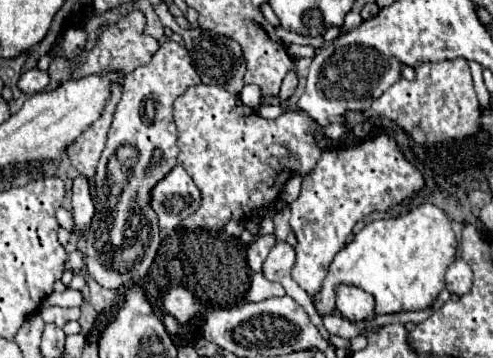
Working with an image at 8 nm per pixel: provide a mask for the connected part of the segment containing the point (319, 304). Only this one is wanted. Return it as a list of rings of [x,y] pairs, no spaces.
[[[424,203],[412,209],[406,215],[394,217],[394,219],[382,219],[368,223],[344,249],[340,249],[328,269],[328,275],[324,279],[322,289],[312,297],[314,307],[318,315],[330,315],[332,313],[332,295],[336,293],[336,287],[346,283],[360,287],[374,295],[376,299],[376,315],[384,313],[400,313],[400,311],[420,311],[434,303],[438,293],[444,289],[444,273],[452,265],[452,259],[456,258],[458,242],[455,233],[450,227],[450,219],[442,209],[436,205]]]

